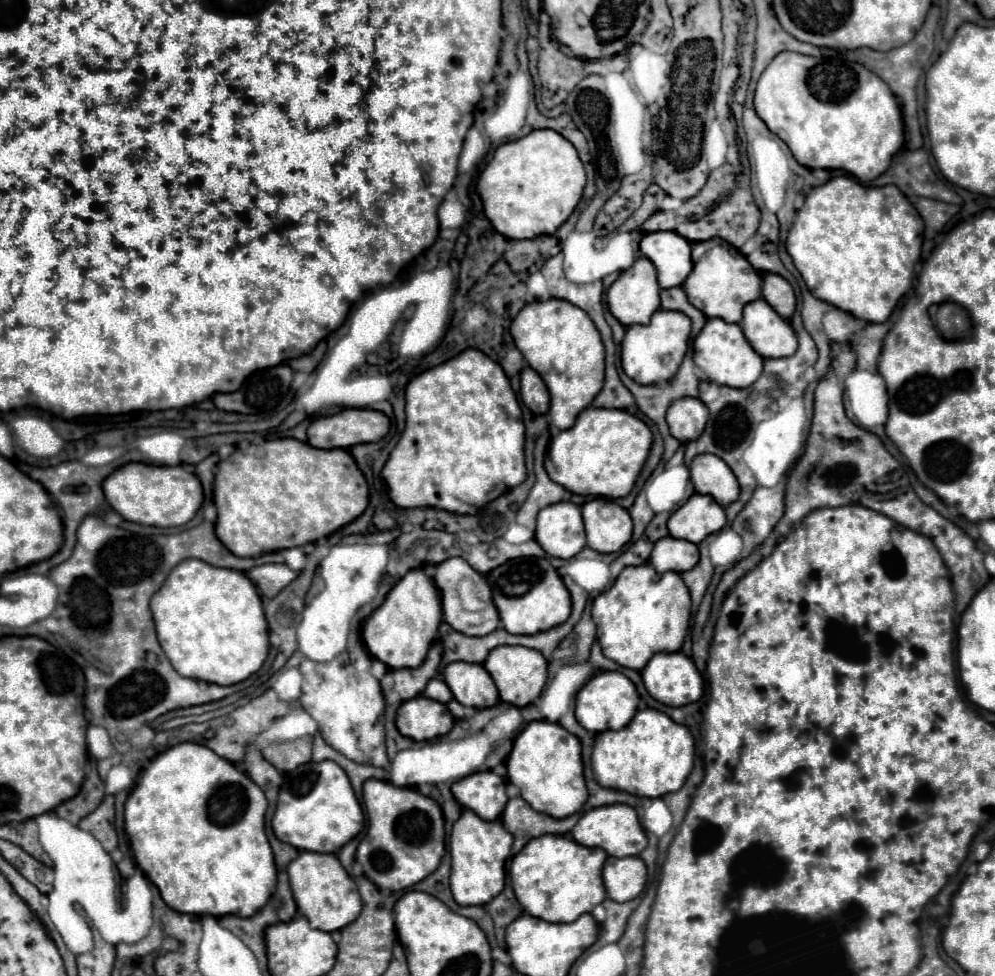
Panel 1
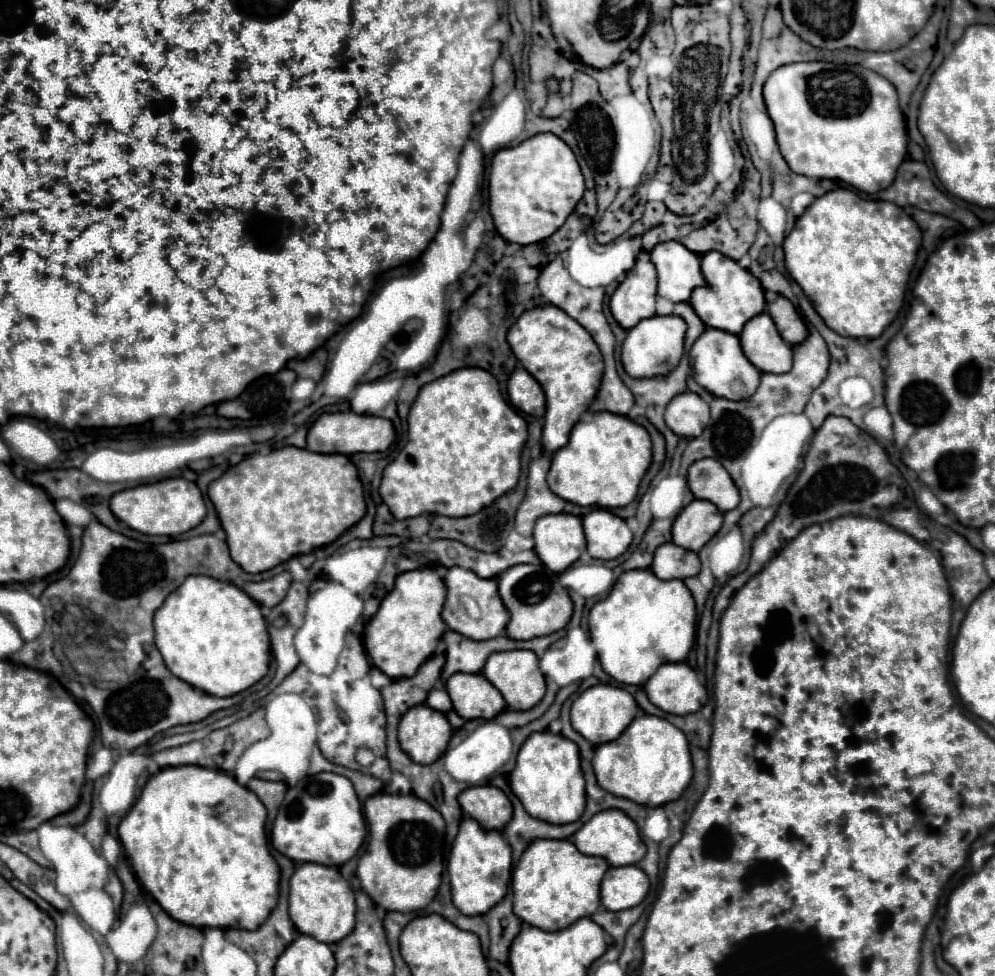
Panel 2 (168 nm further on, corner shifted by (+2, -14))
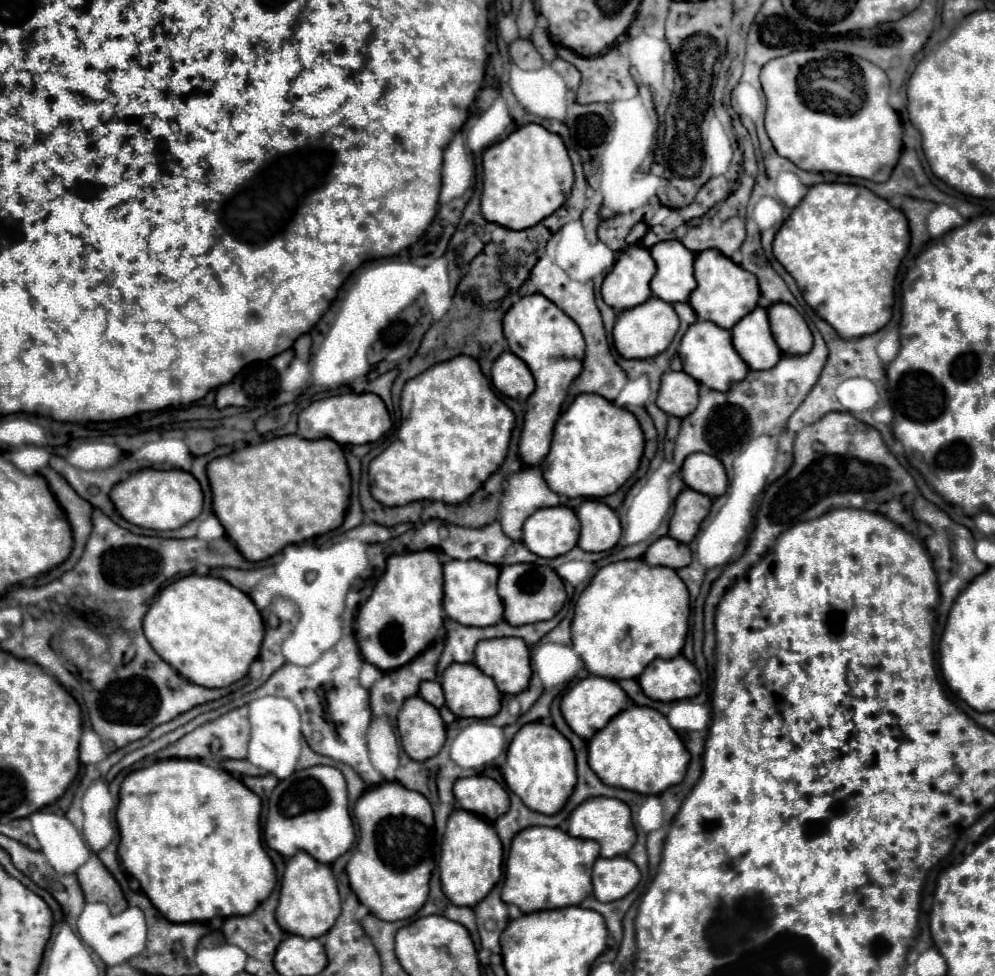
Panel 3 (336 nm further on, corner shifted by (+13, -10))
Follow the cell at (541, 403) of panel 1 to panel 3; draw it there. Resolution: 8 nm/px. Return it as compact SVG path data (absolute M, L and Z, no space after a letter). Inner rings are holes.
M504 351L492 365L492 383L494 387L512 397L512 399L528 399L534 391L534 377L528 365L516 357L512 351Z

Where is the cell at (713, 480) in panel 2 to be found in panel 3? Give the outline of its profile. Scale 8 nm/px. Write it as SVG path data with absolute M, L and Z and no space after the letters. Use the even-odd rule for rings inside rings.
M708 453L688 455L682 465L682 479L688 487L708 497L720 497L728 487L728 477L720 459Z

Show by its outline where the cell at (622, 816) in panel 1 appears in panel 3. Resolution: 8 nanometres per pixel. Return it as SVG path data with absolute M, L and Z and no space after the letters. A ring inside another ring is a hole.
M596 797L596 799L586 799L584 803L580 803L568 819L568 833L572 837L598 841L602 847L600 849L602 857L626 855L630 851L630 847L636 843L636 831L632 825L630 807L624 801L612 799L612 797Z

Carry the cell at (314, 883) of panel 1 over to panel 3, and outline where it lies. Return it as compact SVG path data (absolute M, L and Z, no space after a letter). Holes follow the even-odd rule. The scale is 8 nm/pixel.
M304 851L288 859L280 887L280 903L276 907L278 925L292 935L314 939L324 935L334 925L338 915L340 915L340 895L332 869L324 863L316 863L316 859L304 855Z

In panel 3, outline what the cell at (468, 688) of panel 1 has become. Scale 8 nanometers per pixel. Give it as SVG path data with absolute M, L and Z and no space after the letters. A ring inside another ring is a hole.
M452 663L452 667L444 671L442 689L446 707L456 717L488 719L502 707L502 693L474 663Z

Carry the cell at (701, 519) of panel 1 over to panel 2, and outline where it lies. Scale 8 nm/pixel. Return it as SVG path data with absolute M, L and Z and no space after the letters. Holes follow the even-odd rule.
M695 499L675 519L671 529L673 543L689 551L699 551L711 537L715 537L721 523L723 513L713 503Z

